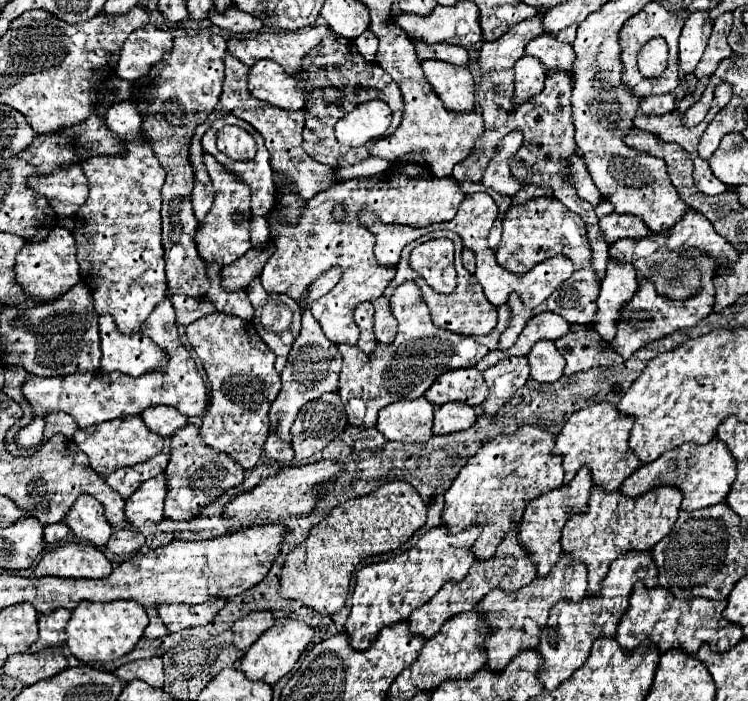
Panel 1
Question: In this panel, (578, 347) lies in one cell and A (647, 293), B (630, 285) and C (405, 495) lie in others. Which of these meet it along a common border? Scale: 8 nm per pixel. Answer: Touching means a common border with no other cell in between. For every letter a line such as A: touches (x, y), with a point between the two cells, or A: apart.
A: touches (616, 352)
B: touches (601, 337)
C: apart

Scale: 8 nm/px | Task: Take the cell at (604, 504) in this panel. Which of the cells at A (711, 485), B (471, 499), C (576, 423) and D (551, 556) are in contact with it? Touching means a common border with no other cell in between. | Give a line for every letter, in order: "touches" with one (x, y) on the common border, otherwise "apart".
A: touches (654, 488)
B: apart
C: touches (603, 488)
D: touches (574, 514)

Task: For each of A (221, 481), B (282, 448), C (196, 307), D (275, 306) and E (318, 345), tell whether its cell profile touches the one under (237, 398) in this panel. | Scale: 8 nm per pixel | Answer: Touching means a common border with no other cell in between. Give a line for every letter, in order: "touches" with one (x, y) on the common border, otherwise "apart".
A: touches (220, 450)
B: touches (264, 444)
C: touches (201, 317)
D: touches (263, 340)
E: touches (273, 402)

